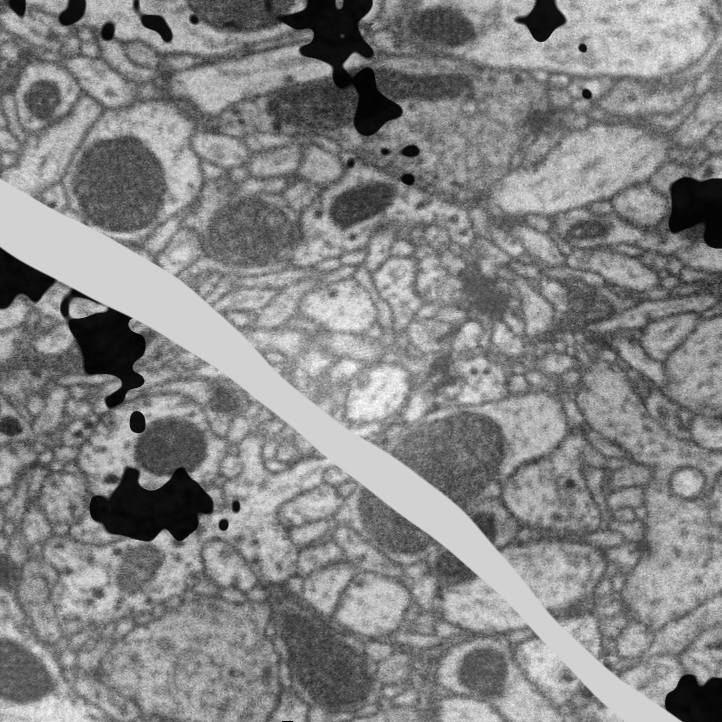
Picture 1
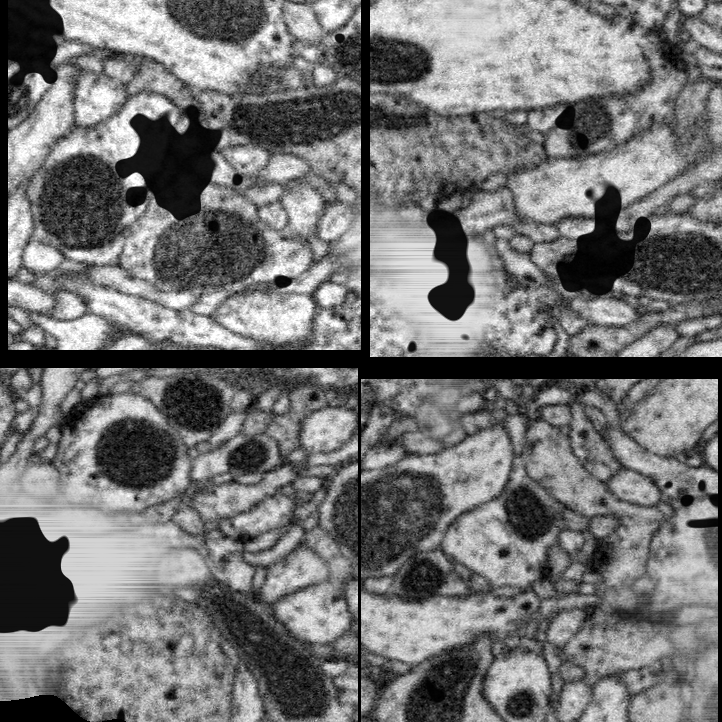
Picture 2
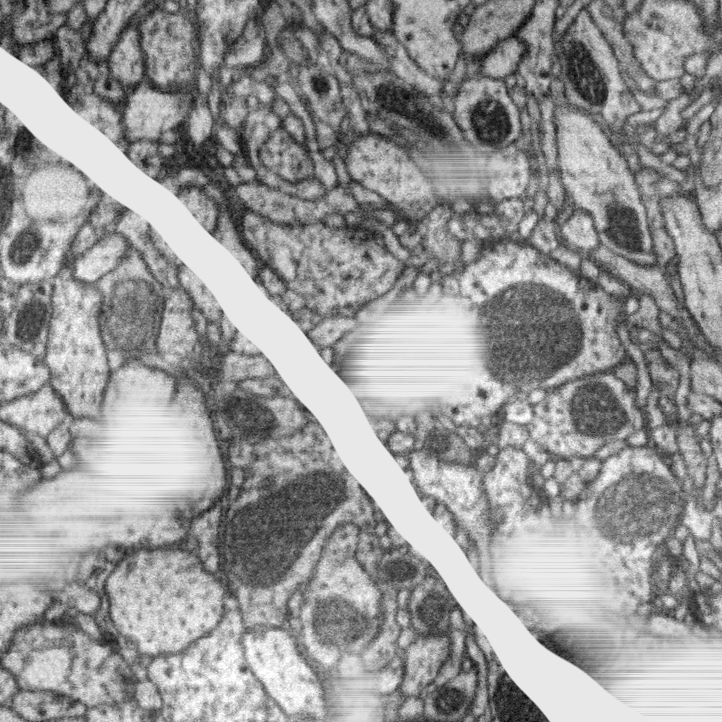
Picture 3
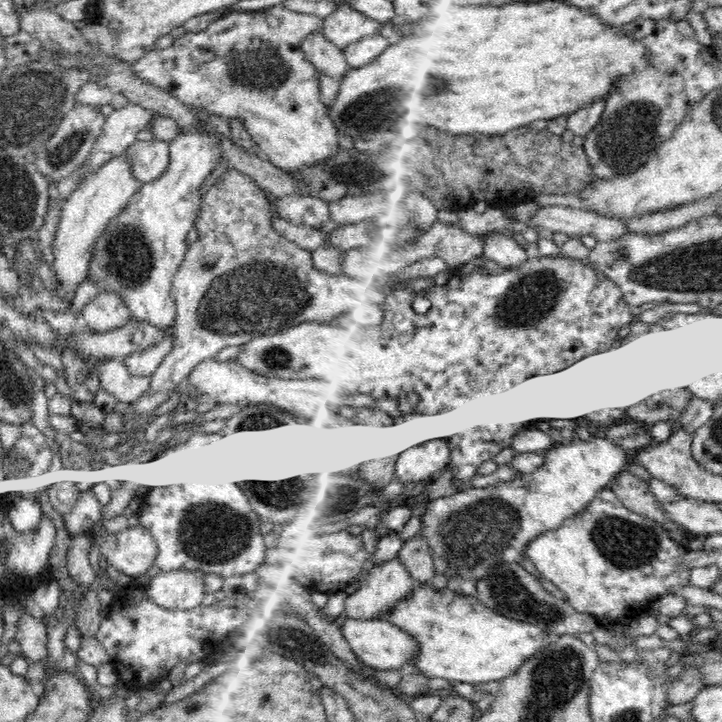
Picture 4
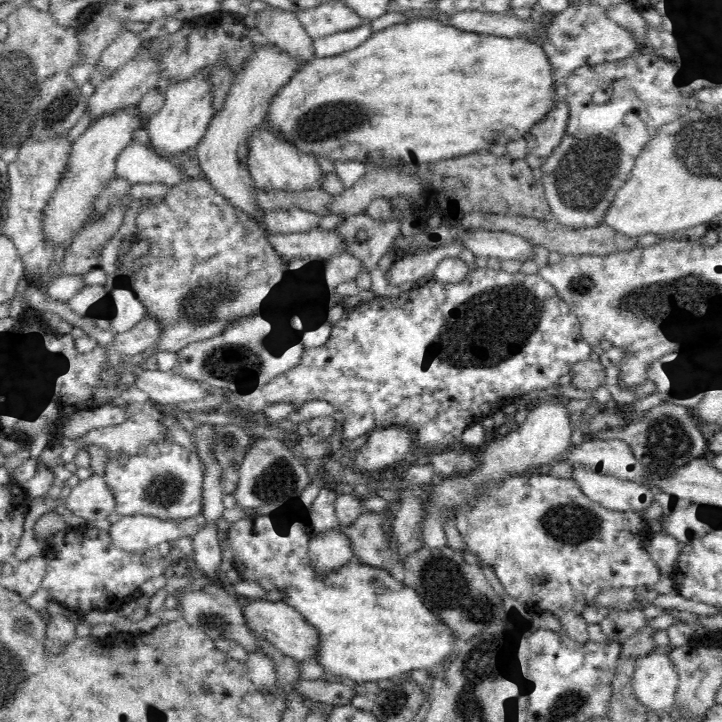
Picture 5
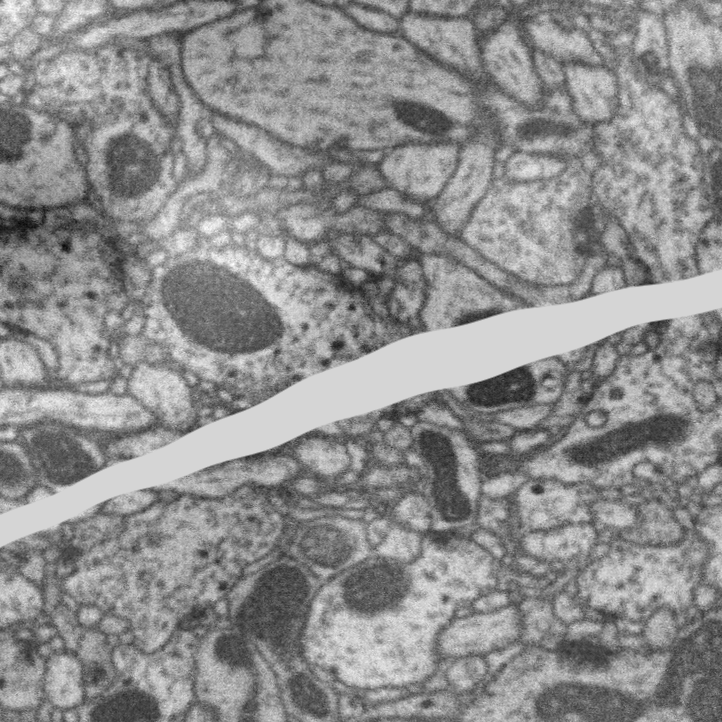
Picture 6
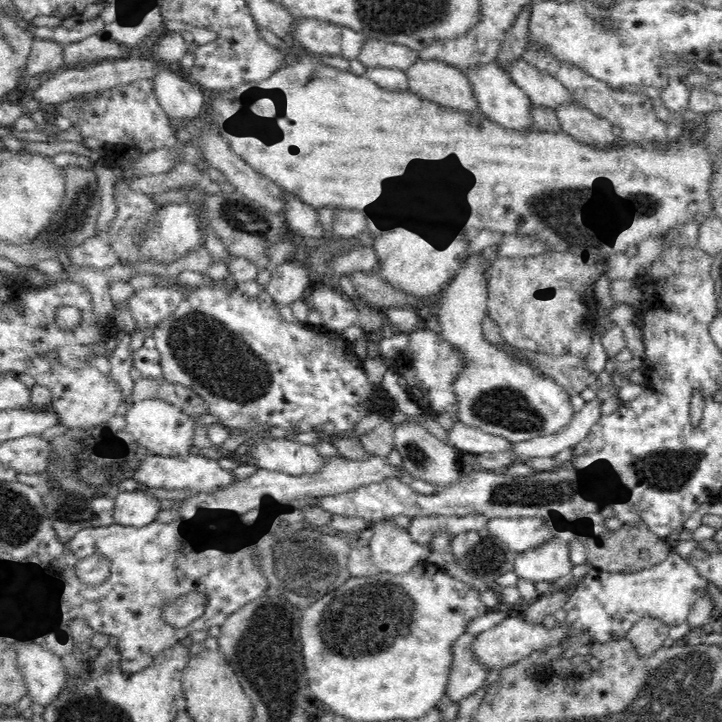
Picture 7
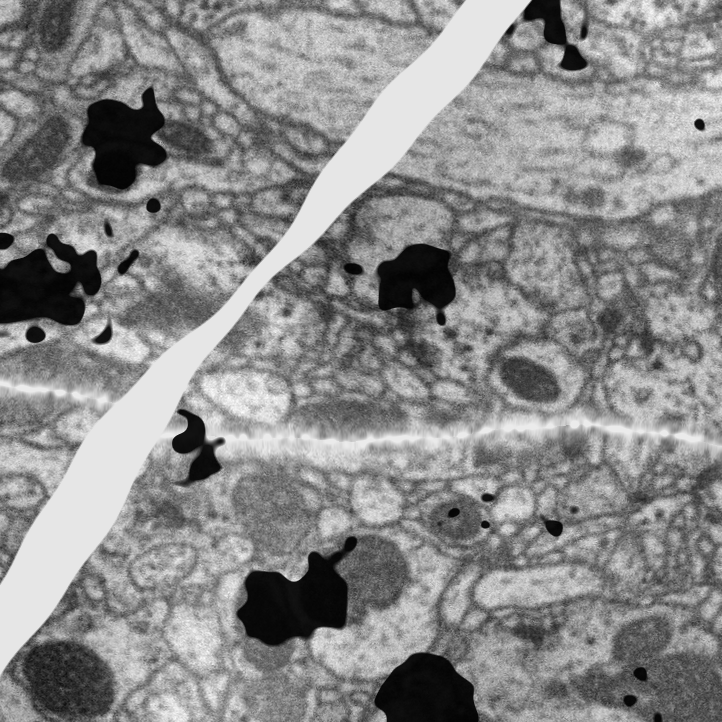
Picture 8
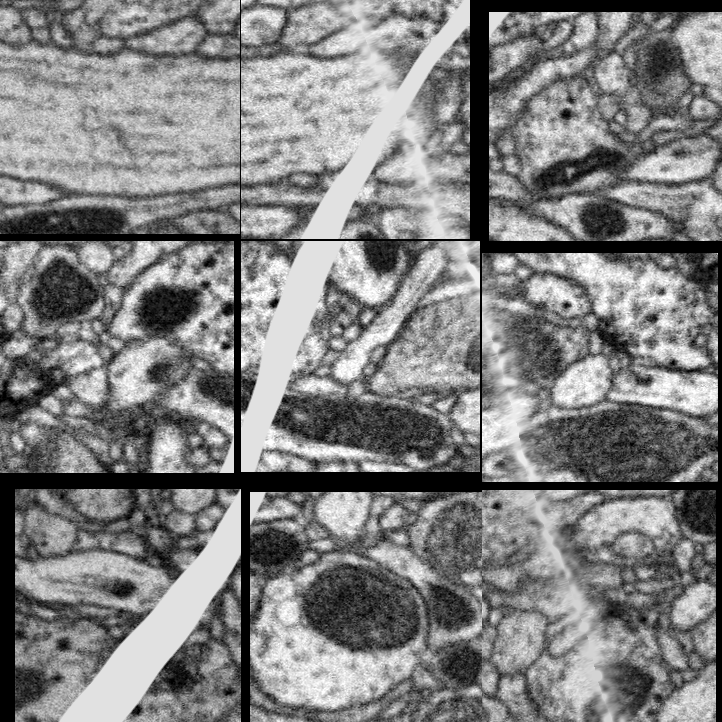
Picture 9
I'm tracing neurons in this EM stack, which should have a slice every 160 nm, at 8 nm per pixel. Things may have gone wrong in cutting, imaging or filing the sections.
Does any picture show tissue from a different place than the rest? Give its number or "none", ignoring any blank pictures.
3

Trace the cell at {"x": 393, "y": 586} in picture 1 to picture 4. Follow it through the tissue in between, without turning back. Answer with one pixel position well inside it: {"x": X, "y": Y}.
{"x": 381, "y": 646}

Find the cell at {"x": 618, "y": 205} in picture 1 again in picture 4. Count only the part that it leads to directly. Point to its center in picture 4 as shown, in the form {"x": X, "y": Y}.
{"x": 574, "y": 223}

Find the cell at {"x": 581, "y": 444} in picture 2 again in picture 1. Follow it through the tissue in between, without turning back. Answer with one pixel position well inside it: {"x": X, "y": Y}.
{"x": 676, "y": 419}

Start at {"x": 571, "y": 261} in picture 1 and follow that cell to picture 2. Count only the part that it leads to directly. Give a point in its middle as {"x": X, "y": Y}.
{"x": 605, "y": 312}

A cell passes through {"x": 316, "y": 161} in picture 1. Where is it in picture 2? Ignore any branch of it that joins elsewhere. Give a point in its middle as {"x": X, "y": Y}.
{"x": 304, "y": 205}

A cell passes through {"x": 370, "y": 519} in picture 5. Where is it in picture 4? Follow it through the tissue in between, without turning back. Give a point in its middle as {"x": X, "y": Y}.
{"x": 415, "y": 552}

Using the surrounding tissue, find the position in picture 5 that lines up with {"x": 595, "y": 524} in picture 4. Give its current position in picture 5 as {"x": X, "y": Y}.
{"x": 533, "y": 510}

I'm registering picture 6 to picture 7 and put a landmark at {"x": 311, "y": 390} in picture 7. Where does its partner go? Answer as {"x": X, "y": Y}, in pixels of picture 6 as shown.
{"x": 304, "y": 331}

